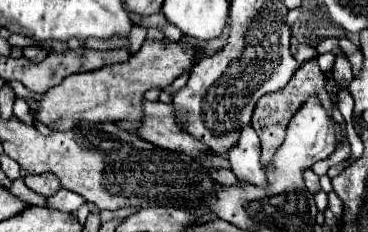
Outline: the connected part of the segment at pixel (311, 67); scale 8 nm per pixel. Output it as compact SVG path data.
M315 58L309 60L309 62L305 62L305 64L301 64L301 68L295 72L295 76L289 80L289 84L283 90L277 90L273 94L265 94L265 96L259 98L259 102L255 106L255 112L253 112L251 124L253 124L253 128L255 128L255 132L257 132L259 140L261 140L261 164L263 166L269 164L269 160L273 158L273 154L277 152L277 148L281 146L281 142L285 138L285 128L287 128L289 120L293 118L293 114L299 110L299 106L311 94L319 96L321 102L323 102L323 106L325 106L325 110L329 114L333 114L333 104L331 104L329 94L325 90L325 74L319 70L319 64L317 64Z

